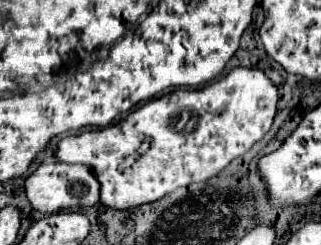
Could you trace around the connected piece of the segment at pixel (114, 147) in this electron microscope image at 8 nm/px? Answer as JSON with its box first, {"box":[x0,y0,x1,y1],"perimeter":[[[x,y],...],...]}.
{"box":[56,67,278,209],"perimeter":[[[234,67],[226,77],[198,89],[180,89],[148,101],[116,125],[90,129],[58,141],[56,159],[90,167],[100,183],[100,203],[130,209],[166,193],[218,175],[232,159],[258,143],[276,115],[278,91],[264,71]]]}

